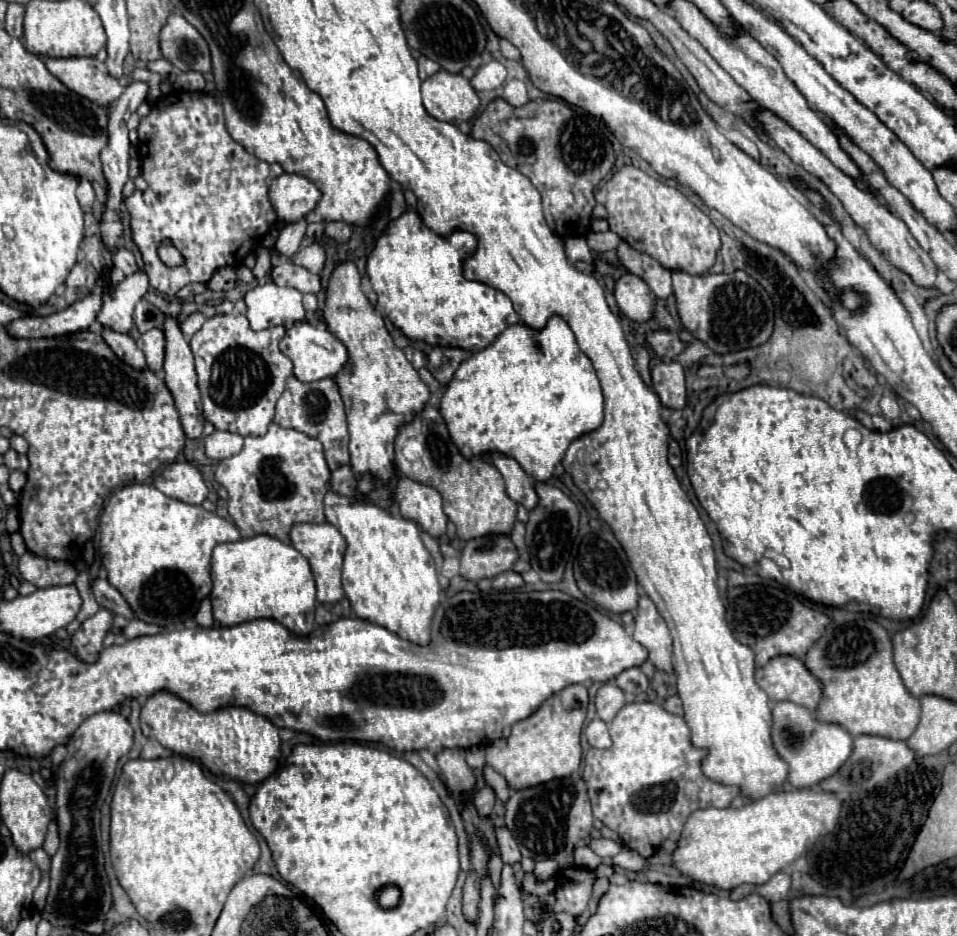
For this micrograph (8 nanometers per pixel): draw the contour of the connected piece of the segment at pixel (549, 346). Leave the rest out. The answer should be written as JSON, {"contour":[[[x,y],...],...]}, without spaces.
{"contour":[[[553,314],[541,330],[521,322],[513,324],[511,328],[505,328],[491,346],[471,354],[457,368],[439,406],[451,440],[455,440],[455,446],[463,456],[501,452],[515,458],[529,476],[541,482],[551,478],[553,468],[561,462],[569,442],[603,424],[603,408],[604,396],[595,368],[588,356],[579,350],[575,334],[559,314]]]}

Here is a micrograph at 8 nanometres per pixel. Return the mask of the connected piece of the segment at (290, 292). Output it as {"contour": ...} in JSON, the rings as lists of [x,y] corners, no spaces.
{"contour":[[[273,282],[255,286],[245,294],[247,320],[253,330],[271,326],[293,326],[305,318],[301,292],[295,288],[281,288]]]}

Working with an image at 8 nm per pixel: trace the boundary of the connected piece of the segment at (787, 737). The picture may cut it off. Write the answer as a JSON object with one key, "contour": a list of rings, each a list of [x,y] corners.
{"contour":[[[775,702],[771,738],[775,752],[789,766],[787,782],[793,788],[813,788],[821,784],[825,778],[833,776],[853,752],[853,736],[843,726],[819,722],[813,718],[811,710],[793,702]]]}

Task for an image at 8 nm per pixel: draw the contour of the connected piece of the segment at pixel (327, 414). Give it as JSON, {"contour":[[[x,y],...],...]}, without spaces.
{"contour":[[[295,376],[287,380],[287,388],[283,396],[277,400],[275,408],[275,422],[285,428],[293,428],[299,432],[305,432],[309,436],[315,436],[325,450],[325,458],[331,470],[343,466],[349,462],[349,432],[347,432],[347,420],[343,410],[343,400],[339,396],[339,388],[333,378],[317,380],[317,382],[299,382]]]}

